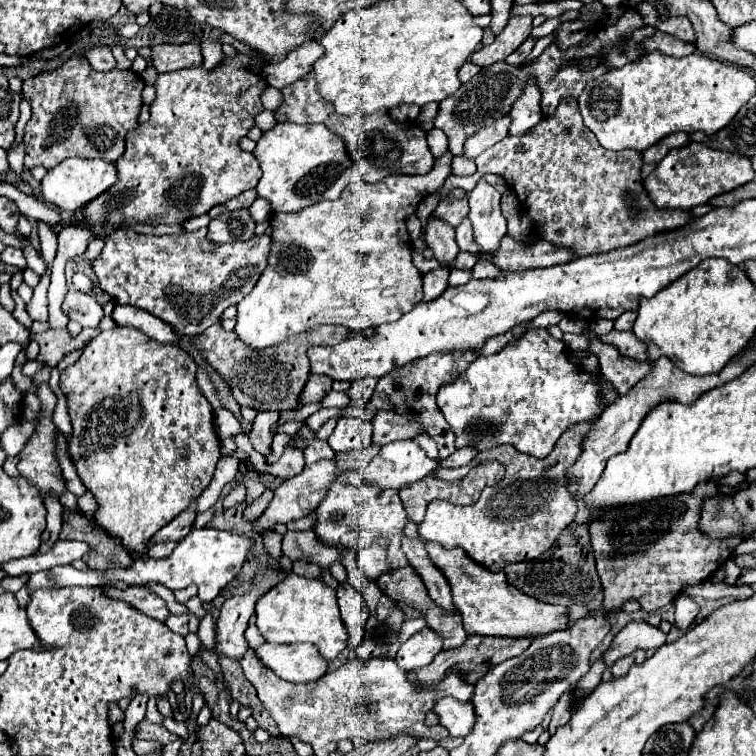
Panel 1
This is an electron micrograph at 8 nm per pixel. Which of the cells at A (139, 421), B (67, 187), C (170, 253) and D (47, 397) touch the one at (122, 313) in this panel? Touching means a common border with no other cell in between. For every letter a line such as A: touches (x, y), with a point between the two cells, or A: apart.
A: touches (146, 335)
B: apart
C: touches (151, 315)
D: apart

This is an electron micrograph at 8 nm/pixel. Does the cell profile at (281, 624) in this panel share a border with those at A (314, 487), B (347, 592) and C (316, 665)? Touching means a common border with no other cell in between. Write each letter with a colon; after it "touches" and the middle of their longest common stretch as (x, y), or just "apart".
A: apart
B: touches (341, 618)
C: touches (301, 642)

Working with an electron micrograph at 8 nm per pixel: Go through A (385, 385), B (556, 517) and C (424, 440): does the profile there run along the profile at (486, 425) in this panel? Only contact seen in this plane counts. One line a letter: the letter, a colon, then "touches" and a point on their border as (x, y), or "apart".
A: touches (441, 411)
B: touches (532, 455)
C: apart

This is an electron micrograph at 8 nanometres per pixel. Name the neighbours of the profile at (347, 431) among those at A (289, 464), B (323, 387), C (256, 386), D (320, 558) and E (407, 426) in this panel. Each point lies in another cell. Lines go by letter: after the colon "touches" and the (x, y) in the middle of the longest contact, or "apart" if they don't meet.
A: apart
B: apart
C: apart
D: apart
E: touches (372, 432)

